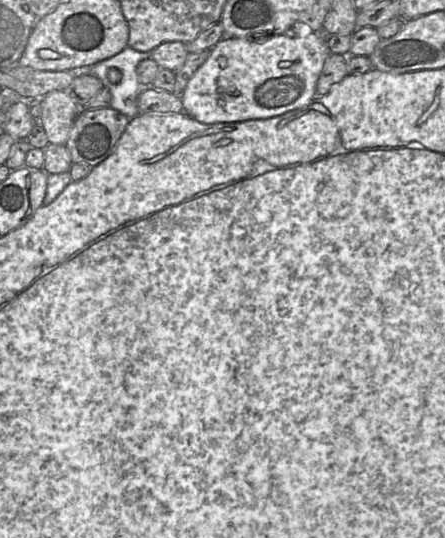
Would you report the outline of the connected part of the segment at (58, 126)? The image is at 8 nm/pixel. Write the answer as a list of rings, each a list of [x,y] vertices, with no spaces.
[[[51,91],[42,98],[41,124],[50,144],[65,145],[80,111],[65,91]]]

